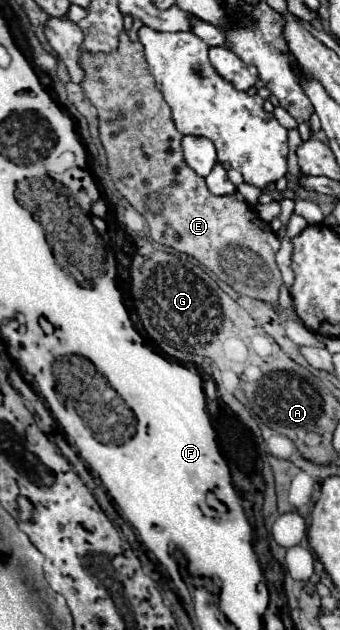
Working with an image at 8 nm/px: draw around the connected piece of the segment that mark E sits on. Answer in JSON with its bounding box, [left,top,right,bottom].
[79,31,283,303]

